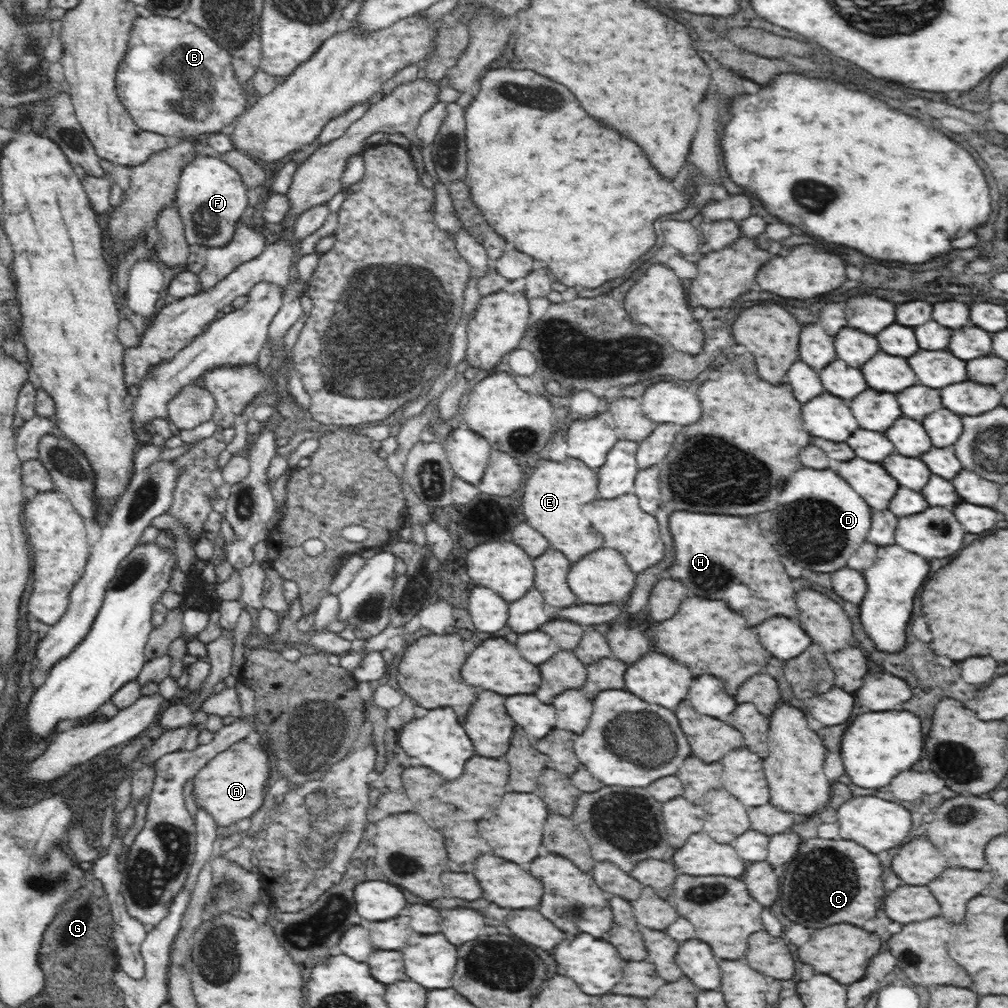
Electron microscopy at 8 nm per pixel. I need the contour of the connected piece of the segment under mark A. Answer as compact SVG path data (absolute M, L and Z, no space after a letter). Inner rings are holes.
M245 740L224 750L193 776L192 794L195 804L205 810L215 820L217 826L224 826L224 828L238 820L251 818L262 806L265 795L262 792L266 788L265 784L269 776L267 756L260 744L252 746Z

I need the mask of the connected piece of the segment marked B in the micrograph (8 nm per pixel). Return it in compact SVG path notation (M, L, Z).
M166 16L139 17L134 22L130 31L130 39L127 42L127 52L123 62L118 67L115 81L122 106L125 106L135 124L145 132L156 133L162 136L174 136L178 139L210 132L222 132L228 126L233 126L236 119L246 111L246 98L248 95L244 94L243 90L237 85L237 79L233 73L233 68L231 68L230 53L220 48L202 29L198 29L198 26L192 25L190 22L181 22L176 18L167 18Z

